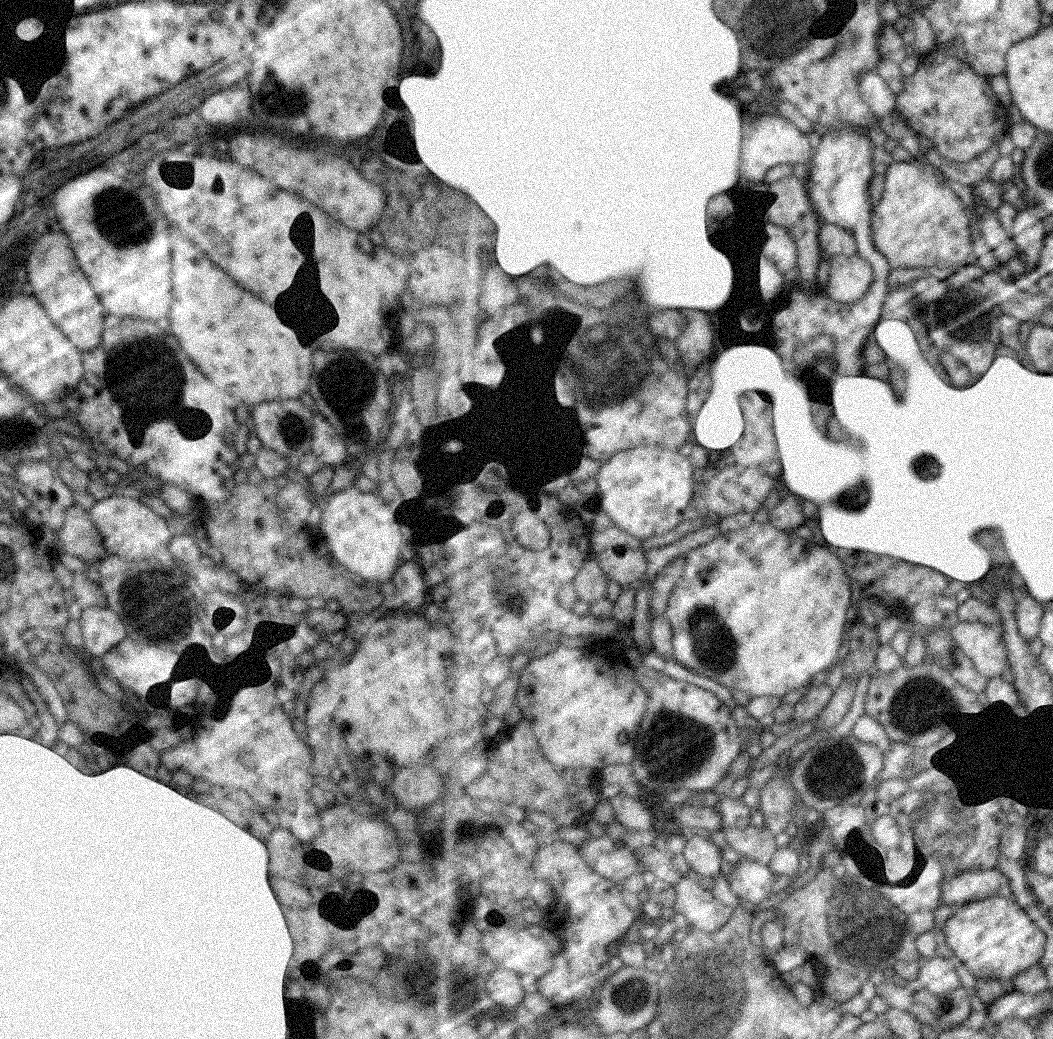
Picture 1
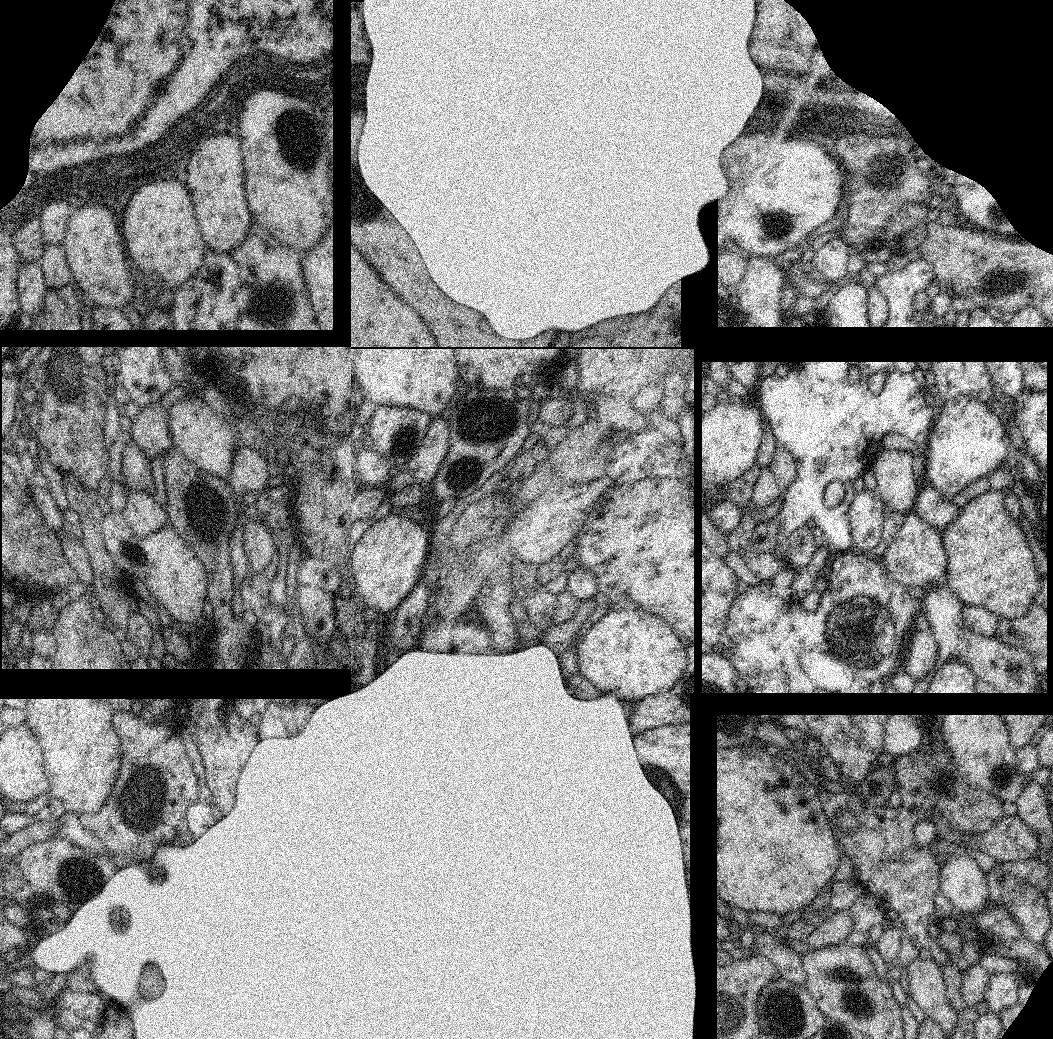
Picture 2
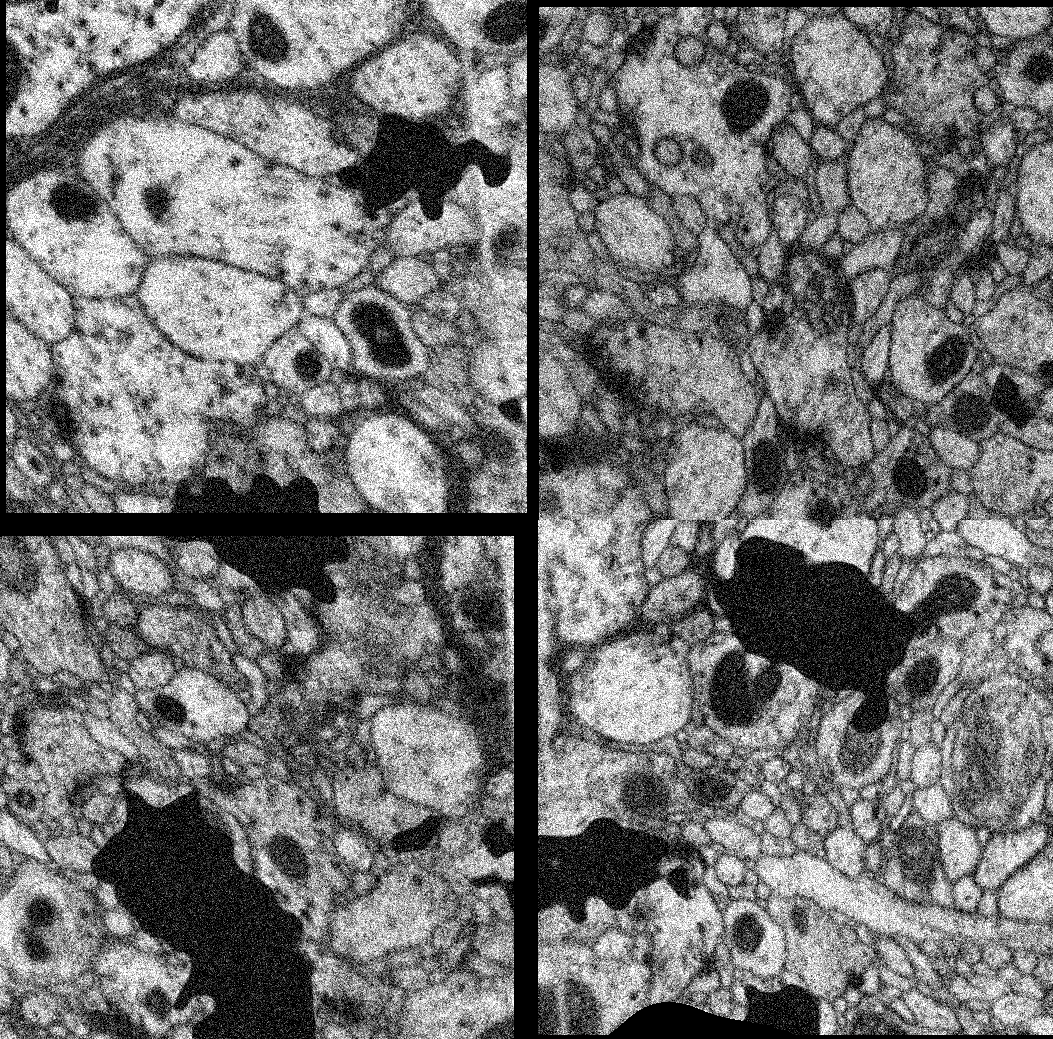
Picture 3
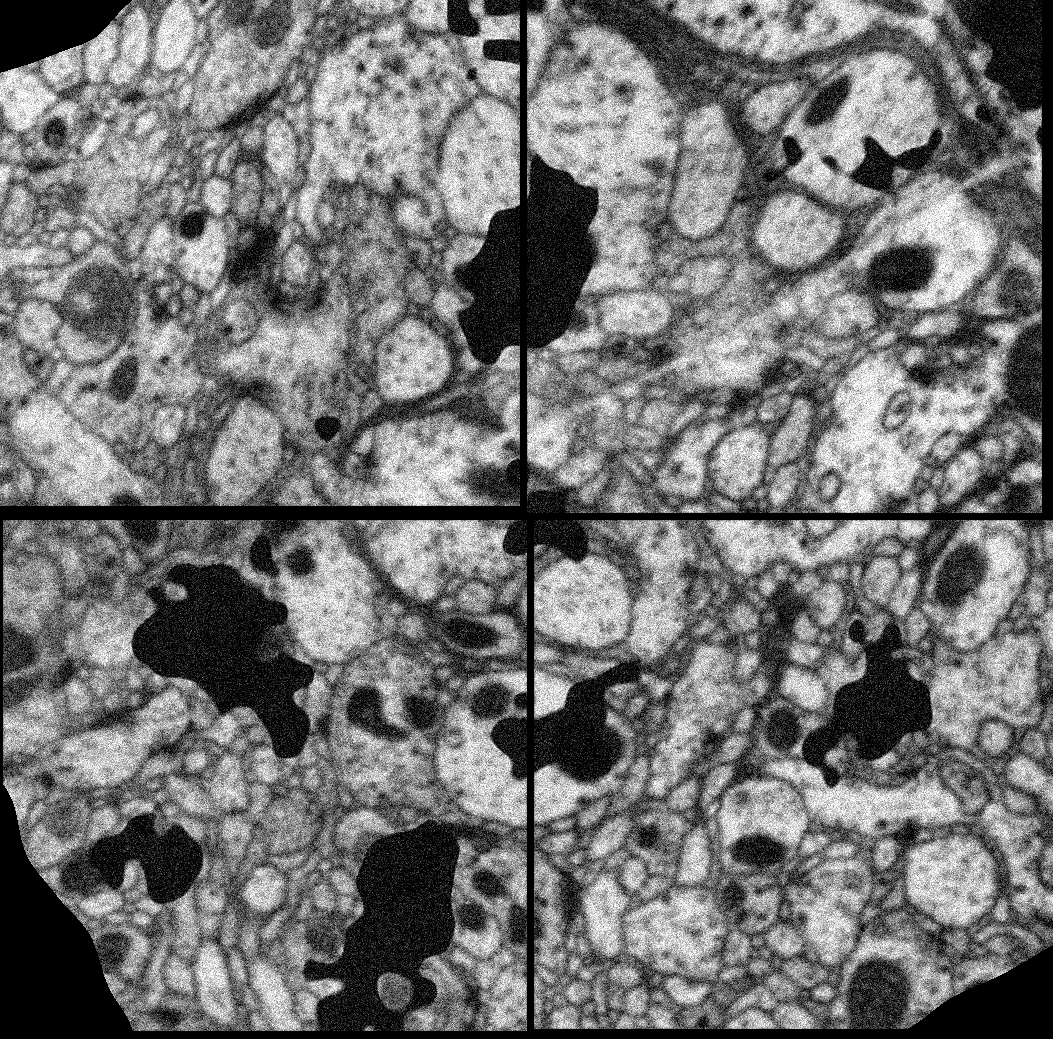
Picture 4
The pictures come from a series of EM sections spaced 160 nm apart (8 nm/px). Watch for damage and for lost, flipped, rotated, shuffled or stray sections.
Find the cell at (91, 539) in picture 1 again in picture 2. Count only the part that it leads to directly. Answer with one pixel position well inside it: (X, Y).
(149, 432)

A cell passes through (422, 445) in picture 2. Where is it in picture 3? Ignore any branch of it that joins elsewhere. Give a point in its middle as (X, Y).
(322, 334)

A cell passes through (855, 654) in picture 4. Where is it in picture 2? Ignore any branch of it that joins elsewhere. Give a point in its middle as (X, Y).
(1013, 673)

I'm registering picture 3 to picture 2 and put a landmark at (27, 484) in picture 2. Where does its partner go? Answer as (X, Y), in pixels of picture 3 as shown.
(39, 699)

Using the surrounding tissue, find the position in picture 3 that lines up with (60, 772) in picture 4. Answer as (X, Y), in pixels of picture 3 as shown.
(683, 978)

